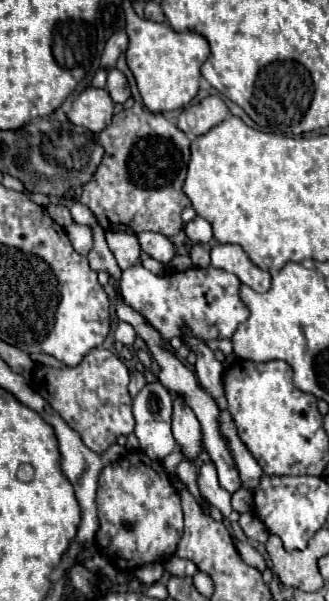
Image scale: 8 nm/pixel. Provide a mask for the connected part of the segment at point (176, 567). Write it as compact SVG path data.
M170 557L164 561L164 569L170 573L170 575L176 575L176 577L192 577L198 569L192 561L186 561L186 559L178 559L178 557Z

